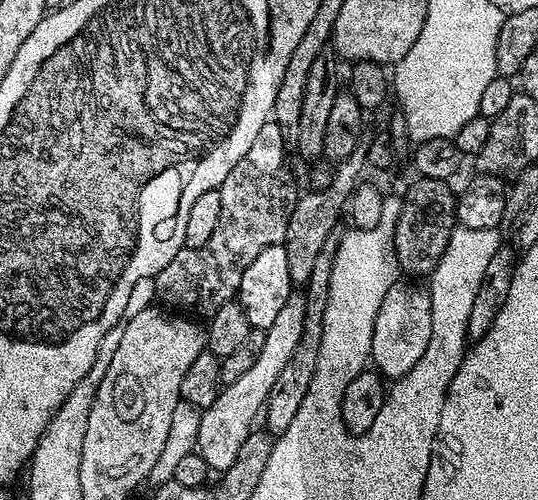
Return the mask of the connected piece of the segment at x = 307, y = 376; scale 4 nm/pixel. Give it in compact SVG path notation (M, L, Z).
M335 232L324 240L324 248L316 256L316 265L312 267L312 276L304 284L306 295L306 307L304 308L304 329L300 331L300 344L296 344L296 352L292 352L292 357L288 359L288 364L284 364L280 376L276 376L276 384L272 384L272 392L268 392L266 405L264 407L265 429L271 435L283 434L296 420L296 412L300 404L304 401L304 396L308 396L312 376L316 372L316 364L320 360L320 344L324 336L324 312L328 306L328 288L332 280L332 264L336 260L338 245L342 239L342 234Z

